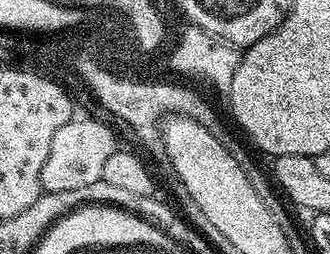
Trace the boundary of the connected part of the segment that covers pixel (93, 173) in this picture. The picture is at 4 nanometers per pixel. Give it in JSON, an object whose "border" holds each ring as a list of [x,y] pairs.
{"border":[[[73,117],[72,121],[62,124],[58,132],[54,132],[54,141],[50,144],[50,156],[46,156],[46,164],[42,166],[42,184],[44,190],[50,192],[66,192],[70,188],[86,188],[86,184],[94,184],[102,179],[102,167],[106,160],[118,149],[118,142],[112,135],[112,130],[104,122],[96,118]]]}

